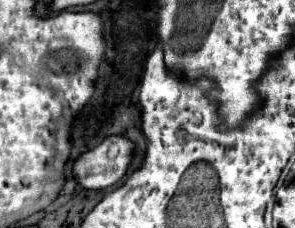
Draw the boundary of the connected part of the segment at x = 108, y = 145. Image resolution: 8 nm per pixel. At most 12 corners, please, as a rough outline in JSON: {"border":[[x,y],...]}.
{"border":[[109,136],[71,164],[85,190],[119,184],[133,142]]}

